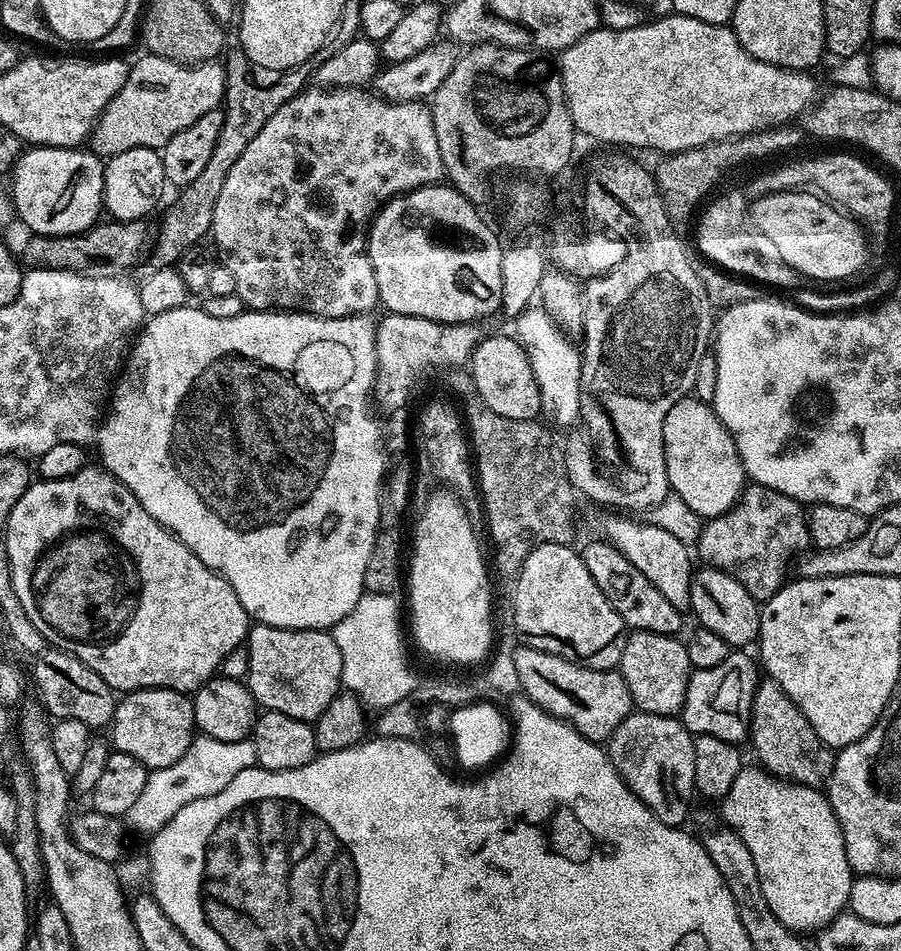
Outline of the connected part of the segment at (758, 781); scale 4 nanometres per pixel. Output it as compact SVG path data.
M744 766L738 778L734 778L734 786L730 786L724 795L722 807L724 823L736 831L738 838L746 842L750 854L754 854L762 894L766 894L766 902L770 902L770 910L774 910L778 922L797 934L811 933L823 928L849 907L848 895L852 889L854 873L846 858L840 823L823 791L807 788L805 784L789 784L759 766Z

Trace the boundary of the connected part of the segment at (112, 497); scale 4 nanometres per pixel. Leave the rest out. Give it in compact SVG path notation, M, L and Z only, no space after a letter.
M86 466L78 474L61 480L37 479L28 485L22 498L18 498L14 510L10 510L10 518L3 529L2 547L8 551L14 594L18 594L22 610L26 610L26 618L38 626L38 634L42 634L51 647L61 648L63 652L77 656L117 693L138 692L142 688L169 688L172 692L195 693L196 689L221 671L226 654L247 641L250 627L248 612L242 602L238 602L238 594L234 594L232 587L217 572L211 572L169 528L163 528L150 514L146 514L142 502L134 498L126 485L103 467L92 467Z

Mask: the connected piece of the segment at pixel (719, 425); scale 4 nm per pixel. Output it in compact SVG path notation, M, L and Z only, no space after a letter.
M695 398L680 399L674 406L670 406L670 414L666 414L662 426L662 438L664 439L664 475L671 491L678 498L690 506L701 518L721 516L724 512L736 507L736 501L746 487L744 467L740 461L738 450L734 446L732 436L726 430L726 426L717 418L711 403Z

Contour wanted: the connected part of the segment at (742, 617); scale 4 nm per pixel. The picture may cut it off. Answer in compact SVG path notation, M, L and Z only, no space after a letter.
M701 567L692 577L692 589L690 596L692 598L691 615L696 615L699 627L706 630L714 630L714 634L718 634L718 638L726 638L726 642L736 650L744 650L749 646L755 645L760 635L760 614L761 605L746 590L746 586L742 586L742 582L735 580L730 574L726 574L717 568Z

